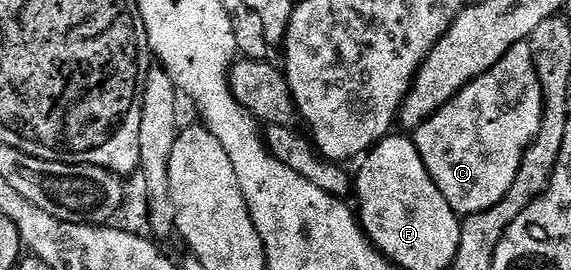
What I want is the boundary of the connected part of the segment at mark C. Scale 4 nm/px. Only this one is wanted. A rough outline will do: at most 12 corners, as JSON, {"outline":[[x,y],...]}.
{"outline":[[529,43],[412,139],[459,217],[492,210],[542,126]]}

